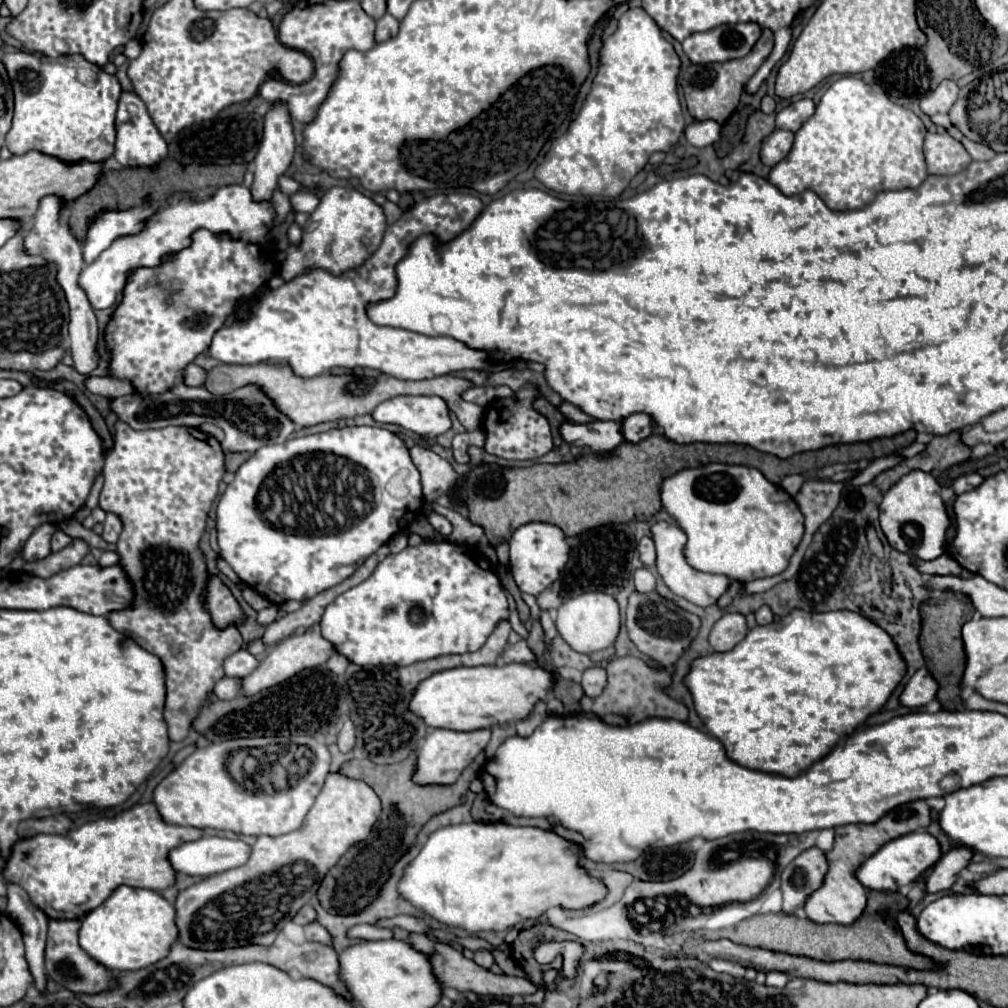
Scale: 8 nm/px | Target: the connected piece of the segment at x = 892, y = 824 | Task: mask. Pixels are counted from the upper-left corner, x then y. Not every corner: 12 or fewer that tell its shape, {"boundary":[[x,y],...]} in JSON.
{"boundary":[[916,800],[874,824],[836,828],[830,870],[806,900],[812,922],[852,924],[868,890],[856,866],[884,842],[926,830],[930,806]]}

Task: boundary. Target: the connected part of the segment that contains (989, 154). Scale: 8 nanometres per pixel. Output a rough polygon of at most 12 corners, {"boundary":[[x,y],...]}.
{"boundary":[[962,138],[972,160],[992,160],[996,152],[984,144]]}

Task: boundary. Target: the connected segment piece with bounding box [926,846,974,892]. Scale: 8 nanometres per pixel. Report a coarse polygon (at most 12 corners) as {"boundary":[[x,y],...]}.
{"boundary":[[952,846],[932,868],[928,892],[948,890],[974,850]]}

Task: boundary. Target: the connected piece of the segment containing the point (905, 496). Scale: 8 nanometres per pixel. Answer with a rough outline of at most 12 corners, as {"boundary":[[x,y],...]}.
{"boundary":[[912,470],[884,494],[894,550],[934,560],[950,516],[932,474]]}

